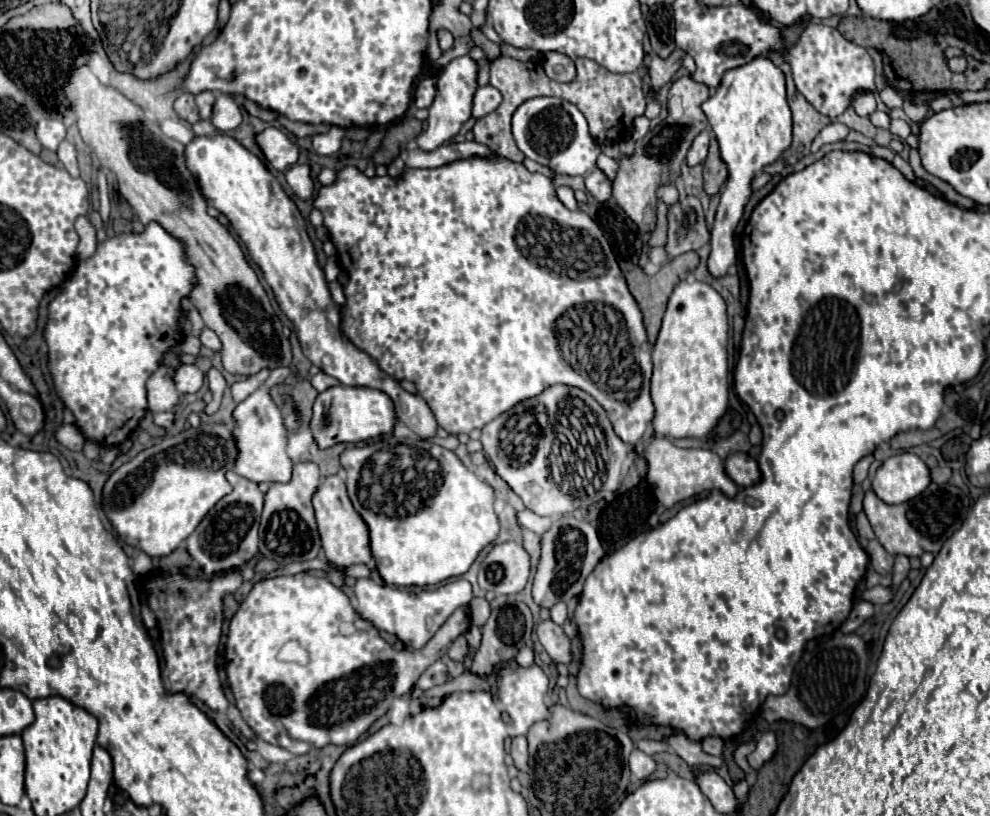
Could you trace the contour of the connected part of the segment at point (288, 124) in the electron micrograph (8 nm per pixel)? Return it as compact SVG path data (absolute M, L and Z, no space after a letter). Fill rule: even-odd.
M278 116L278 122L294 136L298 138L306 138L306 136L314 136L314 134L322 134L322 132L328 132L328 124L306 124L306 122L294 122L294 120L288 120L286 116Z

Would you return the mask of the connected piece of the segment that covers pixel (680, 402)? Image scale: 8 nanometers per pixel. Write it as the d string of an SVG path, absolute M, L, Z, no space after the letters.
M682 280L670 300L668 300L668 308L666 314L662 318L662 328L660 334L656 338L656 344L652 346L652 362L654 362L654 374L652 374L652 382L650 382L650 394L652 394L652 402L654 402L654 420L652 420L652 428L658 436L666 436L666 438L704 438L708 436L714 426L718 424L718 420L722 418L722 414L728 408L728 352L726 352L726 344L728 344L728 318L726 318L726 304L722 300L722 296L708 284L698 282L698 280Z

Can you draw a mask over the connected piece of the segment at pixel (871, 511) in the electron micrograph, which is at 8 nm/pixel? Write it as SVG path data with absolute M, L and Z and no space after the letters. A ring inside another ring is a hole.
M930 484L914 500L908 500L908 502L902 502L896 506L882 502L872 490L868 490L864 494L864 512L870 520L870 526L878 538L878 542L892 556L896 556L896 554L922 556L924 552L936 554L942 548L942 544L946 542L946 538L956 528L962 526L968 510L970 510L968 496L960 488L950 486L950 484L944 484L944 486Z

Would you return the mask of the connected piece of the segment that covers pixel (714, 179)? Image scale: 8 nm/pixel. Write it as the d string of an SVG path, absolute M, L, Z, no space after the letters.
M712 138L710 152L708 152L708 158L704 162L704 188L706 188L706 192L716 194L718 190L722 190L726 178L728 178L728 168L724 164L724 160L720 158L716 138Z

